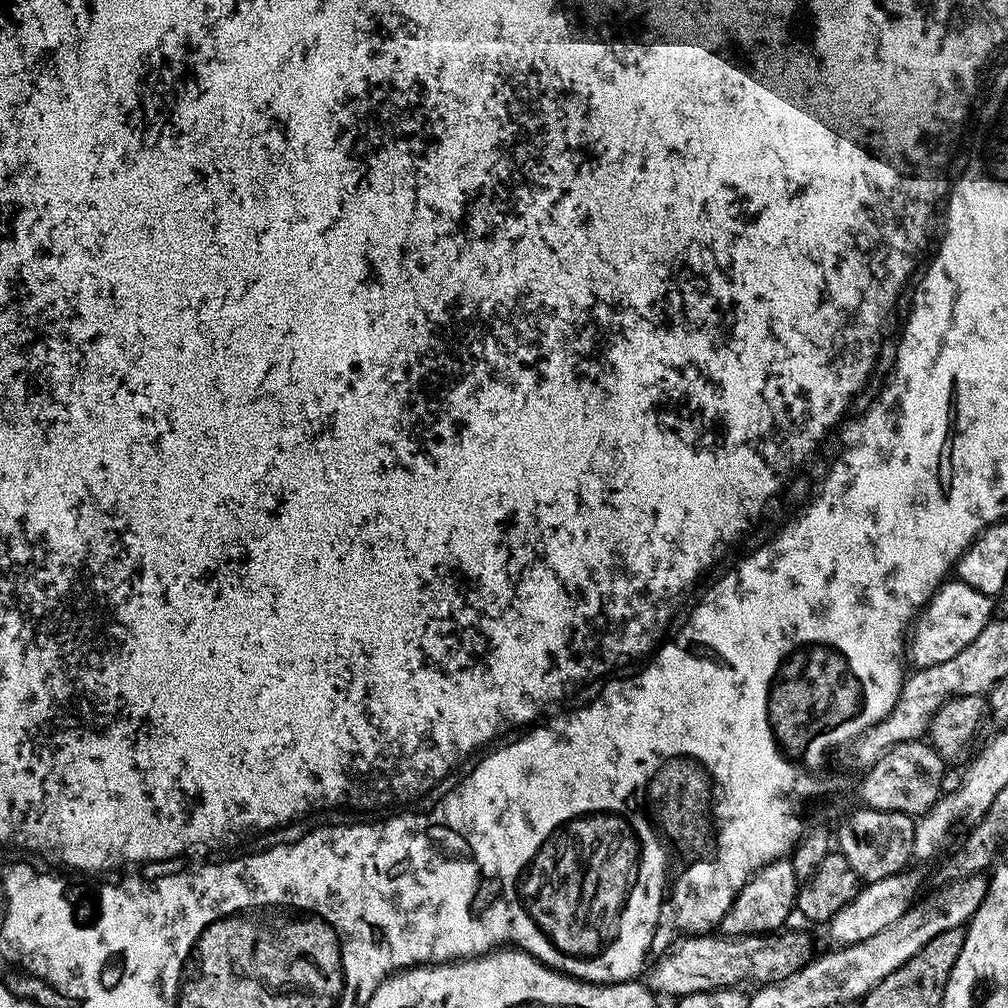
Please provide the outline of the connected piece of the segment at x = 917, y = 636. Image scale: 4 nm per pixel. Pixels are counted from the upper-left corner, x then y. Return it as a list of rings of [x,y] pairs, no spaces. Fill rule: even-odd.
[[[958,578],[949,579],[941,583],[923,605],[922,614],[913,621],[908,636],[909,659],[911,656],[916,668],[938,666],[938,662],[946,662],[954,658],[954,654],[966,650],[966,646],[970,646],[970,642],[974,642],[978,634],[982,634],[982,630],[992,619],[993,597],[982,594],[982,590],[974,590],[974,586]]]

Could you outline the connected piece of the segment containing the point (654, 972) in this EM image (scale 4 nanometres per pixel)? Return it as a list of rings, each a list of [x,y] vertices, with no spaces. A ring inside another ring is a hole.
[[[787,932],[735,938],[723,934],[685,935],[647,969],[648,991],[661,997],[679,998],[695,992],[713,992],[715,988],[735,988],[743,985],[743,980],[753,980],[756,986],[785,980],[804,967],[810,956],[807,934]]]

